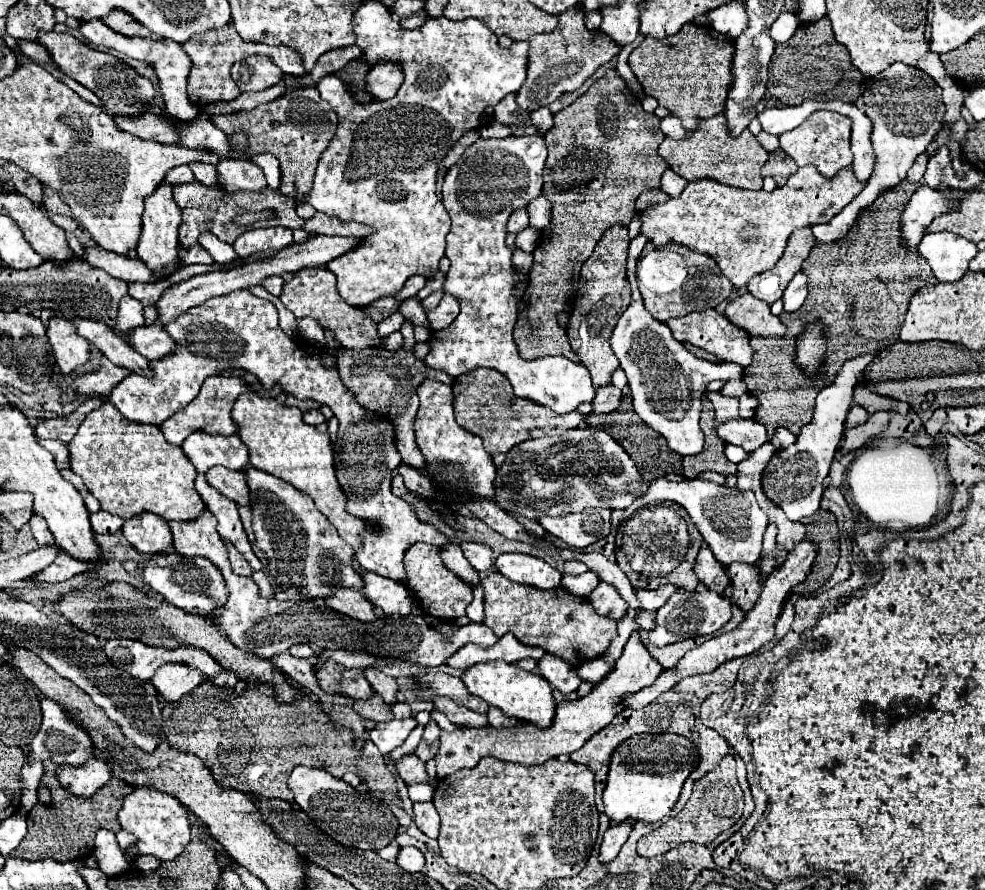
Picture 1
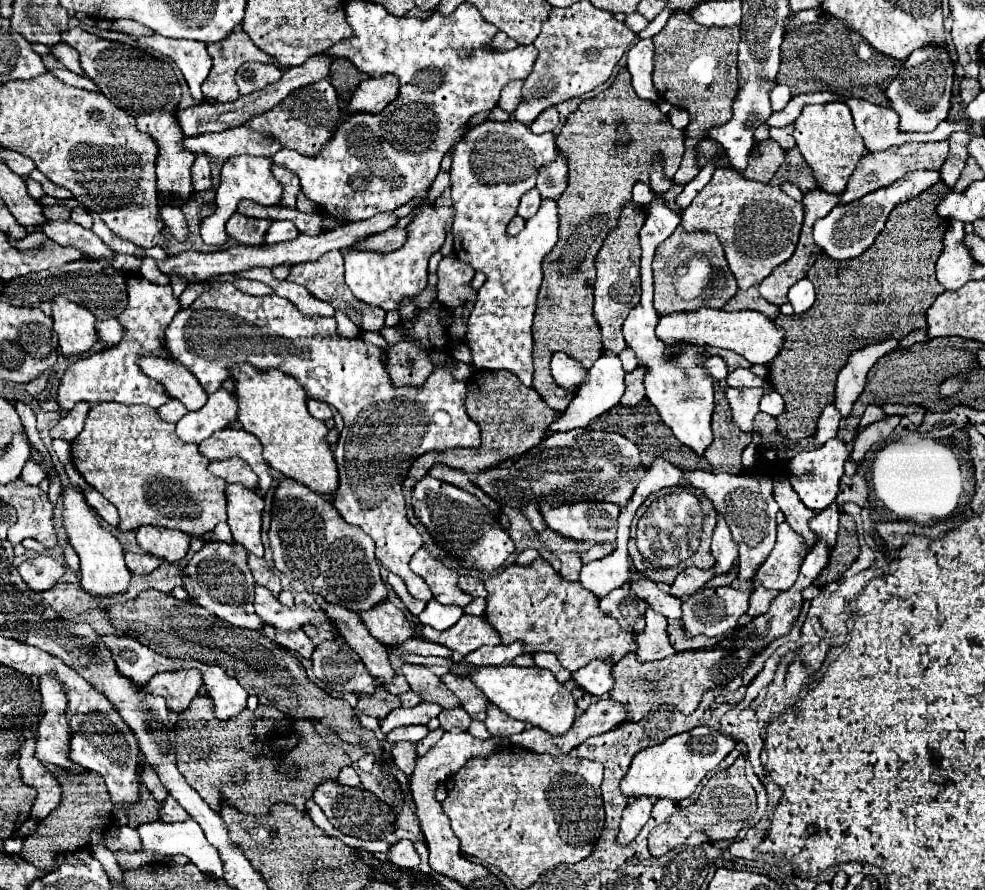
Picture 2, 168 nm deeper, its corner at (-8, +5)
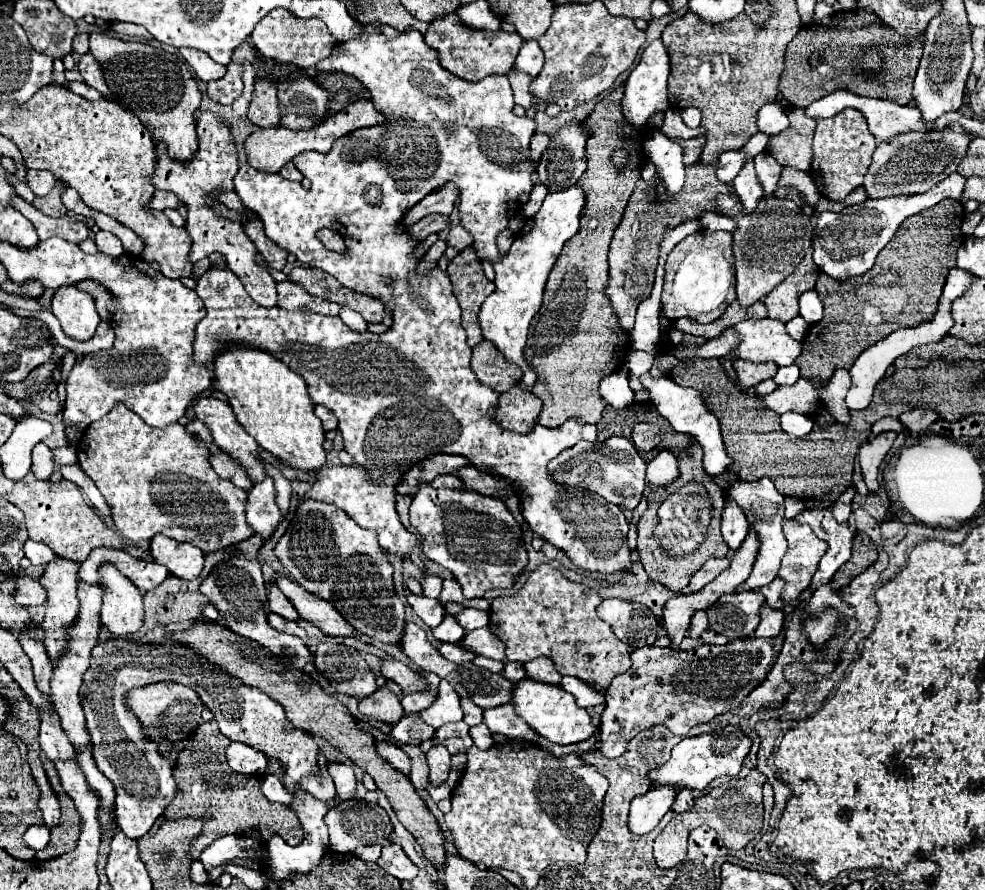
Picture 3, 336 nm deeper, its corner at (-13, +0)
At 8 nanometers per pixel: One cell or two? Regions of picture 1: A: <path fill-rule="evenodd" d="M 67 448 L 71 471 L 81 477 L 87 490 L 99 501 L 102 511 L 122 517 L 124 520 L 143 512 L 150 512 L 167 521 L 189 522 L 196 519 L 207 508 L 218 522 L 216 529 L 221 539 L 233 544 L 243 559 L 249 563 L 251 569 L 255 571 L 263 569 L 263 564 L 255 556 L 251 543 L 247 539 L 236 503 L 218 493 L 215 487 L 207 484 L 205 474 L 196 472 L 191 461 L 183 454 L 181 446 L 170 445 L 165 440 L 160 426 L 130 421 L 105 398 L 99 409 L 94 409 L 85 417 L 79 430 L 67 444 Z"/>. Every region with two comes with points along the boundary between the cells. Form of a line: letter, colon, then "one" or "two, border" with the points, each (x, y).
A: two, border (197, 472), (193, 482), (194, 488), (206, 507)

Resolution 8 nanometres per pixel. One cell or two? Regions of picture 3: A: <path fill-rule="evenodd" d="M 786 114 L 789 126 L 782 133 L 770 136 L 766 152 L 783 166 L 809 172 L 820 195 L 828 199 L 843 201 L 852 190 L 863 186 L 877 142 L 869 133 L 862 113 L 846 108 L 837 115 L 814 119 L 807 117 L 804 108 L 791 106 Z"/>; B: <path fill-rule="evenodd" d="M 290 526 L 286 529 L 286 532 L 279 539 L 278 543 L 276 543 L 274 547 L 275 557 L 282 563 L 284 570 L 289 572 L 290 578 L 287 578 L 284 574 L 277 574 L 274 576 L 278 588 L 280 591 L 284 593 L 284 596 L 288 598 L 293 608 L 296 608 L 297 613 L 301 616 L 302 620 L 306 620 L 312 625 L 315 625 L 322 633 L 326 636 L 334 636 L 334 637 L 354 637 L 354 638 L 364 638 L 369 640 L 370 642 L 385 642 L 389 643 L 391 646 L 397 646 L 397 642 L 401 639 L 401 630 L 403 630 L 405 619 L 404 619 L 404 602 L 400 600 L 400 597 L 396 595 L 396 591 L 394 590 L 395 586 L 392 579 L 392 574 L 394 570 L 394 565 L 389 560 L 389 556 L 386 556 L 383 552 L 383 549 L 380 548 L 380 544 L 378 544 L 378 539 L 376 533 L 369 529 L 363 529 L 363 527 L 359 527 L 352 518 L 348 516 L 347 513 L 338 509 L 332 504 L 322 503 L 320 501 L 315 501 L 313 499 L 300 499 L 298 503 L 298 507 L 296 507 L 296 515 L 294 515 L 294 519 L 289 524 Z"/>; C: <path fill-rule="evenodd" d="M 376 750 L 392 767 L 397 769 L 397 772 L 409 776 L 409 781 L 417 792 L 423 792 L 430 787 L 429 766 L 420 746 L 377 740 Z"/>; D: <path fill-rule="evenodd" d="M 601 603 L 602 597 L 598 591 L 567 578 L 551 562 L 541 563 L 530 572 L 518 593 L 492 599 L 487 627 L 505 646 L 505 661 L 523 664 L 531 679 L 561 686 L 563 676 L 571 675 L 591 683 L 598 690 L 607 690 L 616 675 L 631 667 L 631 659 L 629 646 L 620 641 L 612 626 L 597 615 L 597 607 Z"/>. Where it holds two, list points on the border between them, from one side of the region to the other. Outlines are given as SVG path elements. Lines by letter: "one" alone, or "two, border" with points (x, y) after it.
A: two, border (817, 119), (810, 143), (812, 156), (809, 171)
B: two, border (290, 578), (310, 592), (327, 600), (355, 628), (360, 637)
C: two, border (401, 744), (401, 747), (411, 761), (409, 775)
D: two, border (522, 663), (532, 660), (537, 656), (547, 656), (563, 675)

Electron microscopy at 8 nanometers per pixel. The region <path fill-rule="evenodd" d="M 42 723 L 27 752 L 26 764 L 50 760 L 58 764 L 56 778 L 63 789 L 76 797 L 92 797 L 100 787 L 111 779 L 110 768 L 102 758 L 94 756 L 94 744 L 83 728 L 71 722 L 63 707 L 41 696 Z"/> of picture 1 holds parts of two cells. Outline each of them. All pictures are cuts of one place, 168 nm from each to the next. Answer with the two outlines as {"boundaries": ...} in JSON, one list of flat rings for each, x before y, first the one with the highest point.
{"boundaries":[[[41,696,40,705,42,709,42,723,35,738,32,740,33,742,31,742,31,749,27,752,26,764,50,760,53,764,79,766,94,756,94,744,92,744,89,735,83,728,75,725,75,722,71,722,68,719,63,707,59,707,57,703,46,699,44,696]],[[92,756,79,766,57,766,56,778,63,789,76,797,92,797,111,779,110,768,102,758]]]}

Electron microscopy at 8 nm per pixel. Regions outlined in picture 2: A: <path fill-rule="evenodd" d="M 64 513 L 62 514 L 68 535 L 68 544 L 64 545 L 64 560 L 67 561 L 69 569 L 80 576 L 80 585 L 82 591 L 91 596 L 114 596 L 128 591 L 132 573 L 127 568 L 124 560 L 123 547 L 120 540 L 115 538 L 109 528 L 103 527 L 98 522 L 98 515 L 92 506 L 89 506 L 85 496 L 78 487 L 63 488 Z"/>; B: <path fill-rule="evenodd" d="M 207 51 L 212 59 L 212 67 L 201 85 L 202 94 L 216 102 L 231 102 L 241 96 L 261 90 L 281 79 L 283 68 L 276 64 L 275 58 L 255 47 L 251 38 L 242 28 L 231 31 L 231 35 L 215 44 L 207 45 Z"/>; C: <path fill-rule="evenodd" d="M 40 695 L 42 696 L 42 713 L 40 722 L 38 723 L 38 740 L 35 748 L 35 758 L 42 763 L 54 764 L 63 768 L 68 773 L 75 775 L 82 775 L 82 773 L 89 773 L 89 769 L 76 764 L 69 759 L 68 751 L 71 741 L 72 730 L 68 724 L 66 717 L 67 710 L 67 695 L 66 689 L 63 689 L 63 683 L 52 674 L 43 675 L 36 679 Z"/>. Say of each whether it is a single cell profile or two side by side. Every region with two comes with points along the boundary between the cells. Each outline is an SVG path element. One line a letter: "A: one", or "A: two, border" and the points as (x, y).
A: two, border (68, 543), (79, 558), (79, 575)
B: two, border (275, 63), (260, 62), (258, 60), (245, 61), (235, 72), (235, 83), (240, 96)
C: one

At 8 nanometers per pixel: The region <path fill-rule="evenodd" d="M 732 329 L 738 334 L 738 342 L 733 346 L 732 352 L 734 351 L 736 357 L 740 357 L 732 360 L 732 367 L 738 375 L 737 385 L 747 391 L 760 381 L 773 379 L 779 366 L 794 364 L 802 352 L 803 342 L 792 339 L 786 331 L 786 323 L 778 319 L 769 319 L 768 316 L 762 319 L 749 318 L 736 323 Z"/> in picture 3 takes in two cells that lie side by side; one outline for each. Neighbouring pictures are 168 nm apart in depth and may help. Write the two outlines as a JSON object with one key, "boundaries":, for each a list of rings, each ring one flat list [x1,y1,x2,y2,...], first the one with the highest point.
{"boundaries":[[[768,316,762,319,749,318,732,327,733,332,738,334,738,342,732,348,734,355,739,359,748,362,764,364,773,363,776,366,789,366,794,364,795,359,800,356,803,348,803,342,796,341,788,335,786,323,778,319,769,319]],[[743,359,732,360,732,367,736,375,738,375,737,385,747,391,750,391,750,389,760,383,760,381,773,379,774,374,779,369,779,366,770,362,757,364]]]}

